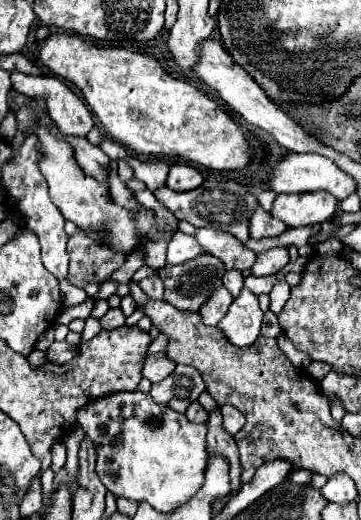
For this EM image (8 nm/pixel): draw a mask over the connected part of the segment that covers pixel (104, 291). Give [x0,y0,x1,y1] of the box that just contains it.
[91,280,119,302]

